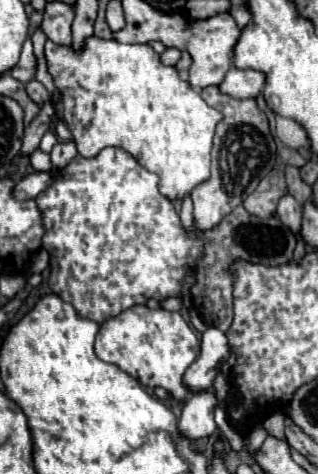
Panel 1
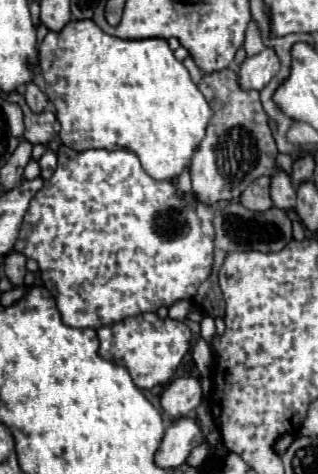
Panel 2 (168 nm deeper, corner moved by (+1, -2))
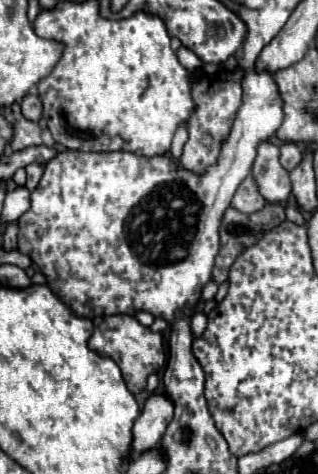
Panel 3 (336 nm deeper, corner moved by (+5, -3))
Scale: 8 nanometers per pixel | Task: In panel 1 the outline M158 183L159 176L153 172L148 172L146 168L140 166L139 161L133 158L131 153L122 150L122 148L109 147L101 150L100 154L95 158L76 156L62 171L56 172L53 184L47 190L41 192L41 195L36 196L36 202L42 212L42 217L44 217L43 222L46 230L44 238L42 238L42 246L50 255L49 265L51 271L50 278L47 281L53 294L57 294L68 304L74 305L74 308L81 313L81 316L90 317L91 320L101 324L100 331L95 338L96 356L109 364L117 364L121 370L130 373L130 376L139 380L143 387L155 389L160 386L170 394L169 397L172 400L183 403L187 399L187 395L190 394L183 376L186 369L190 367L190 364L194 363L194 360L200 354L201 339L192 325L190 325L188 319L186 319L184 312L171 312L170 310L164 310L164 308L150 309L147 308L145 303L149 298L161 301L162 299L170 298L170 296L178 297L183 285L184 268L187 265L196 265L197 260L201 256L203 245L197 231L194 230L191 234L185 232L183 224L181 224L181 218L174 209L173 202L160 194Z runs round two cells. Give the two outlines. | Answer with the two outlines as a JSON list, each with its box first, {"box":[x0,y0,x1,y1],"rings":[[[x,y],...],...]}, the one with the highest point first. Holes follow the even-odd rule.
[{"box":[36,147,203,324],"rings":[[[109,147],[101,150],[95,158],[76,156],[62,171],[56,172],[53,184],[47,190],[41,192],[41,195],[36,196],[38,208],[40,208],[42,217],[44,217],[43,222],[46,230],[44,238],[42,238],[42,246],[50,255],[51,271],[50,278],[47,281],[53,294],[57,294],[68,304],[74,305],[81,316],[90,317],[91,320],[102,324],[111,317],[118,316],[118,313],[123,312],[123,310],[131,308],[131,306],[145,305],[149,298],[161,301],[170,298],[170,296],[179,296],[184,280],[184,268],[187,265],[196,265],[201,256],[203,245],[197,231],[194,230],[191,234],[185,232],[183,224],[181,224],[181,218],[174,209],[173,202],[160,194],[158,183],[159,176],[140,166],[139,161],[133,158],[131,153],[122,150],[122,148]]]},{"box":[95,304,201,403],"rings":[[[138,304],[123,310],[118,313],[118,316],[113,316],[101,324],[100,331],[95,338],[95,354],[100,360],[109,364],[117,364],[121,370],[139,380],[143,387],[155,389],[160,386],[170,394],[169,397],[172,400],[183,403],[190,394],[183,376],[201,351],[201,339],[197,334],[186,319],[184,312],[171,312],[164,308],[150,309],[146,305]]]}]

